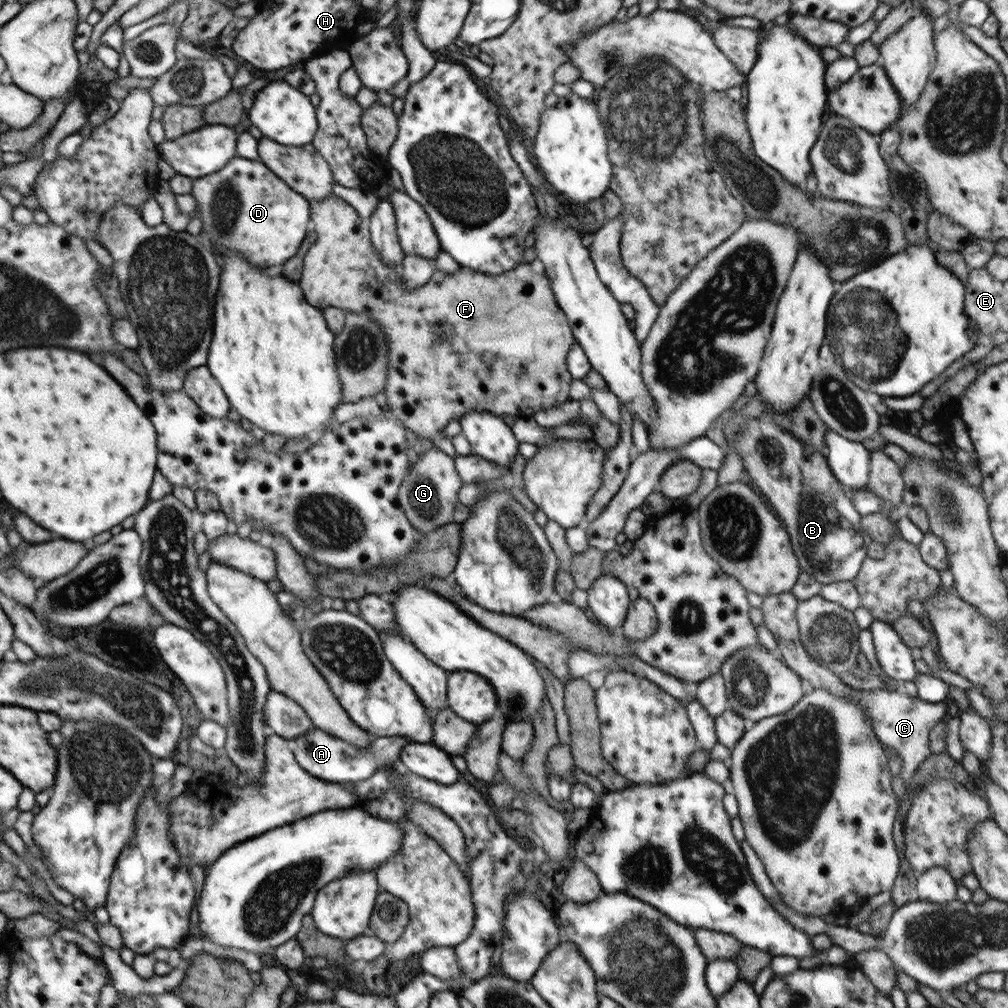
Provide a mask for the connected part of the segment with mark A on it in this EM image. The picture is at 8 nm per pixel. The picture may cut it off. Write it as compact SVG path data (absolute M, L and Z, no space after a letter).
M316 726L302 736L296 736L292 739L296 744L294 756L298 764L307 770L308 774L326 782L343 785L364 782L364 780L372 777L382 765L399 763L402 749L411 742L406 737L374 737L369 748L356 748Z

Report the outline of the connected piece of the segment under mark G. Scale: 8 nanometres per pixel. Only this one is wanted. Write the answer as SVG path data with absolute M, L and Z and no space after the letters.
M435 446L426 450L422 458L408 467L406 476L399 486L398 503L404 509L410 524L416 530L427 533L454 522L452 514L456 502L459 501L458 492L462 485L454 459Z

